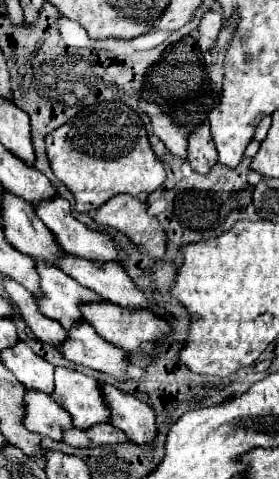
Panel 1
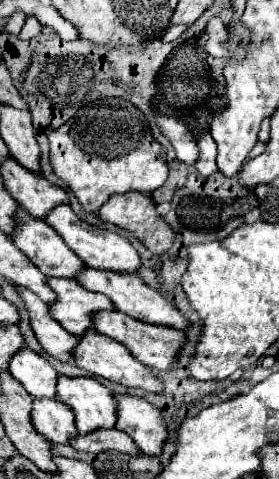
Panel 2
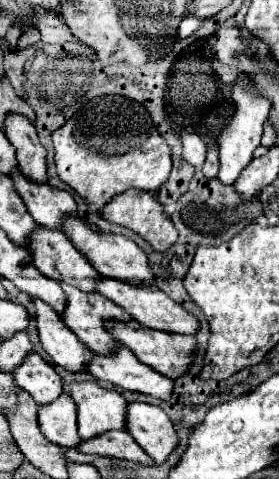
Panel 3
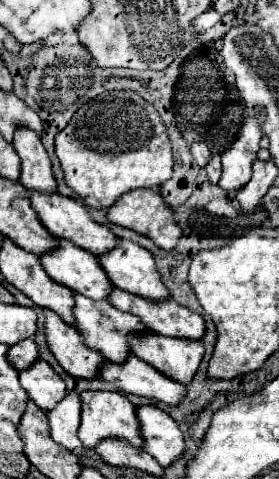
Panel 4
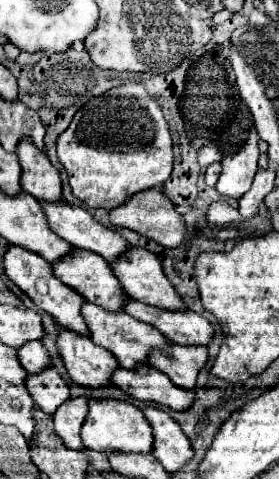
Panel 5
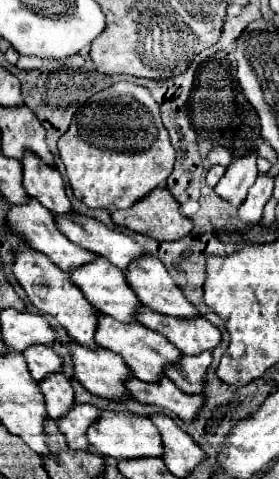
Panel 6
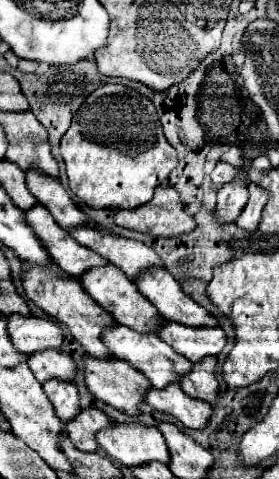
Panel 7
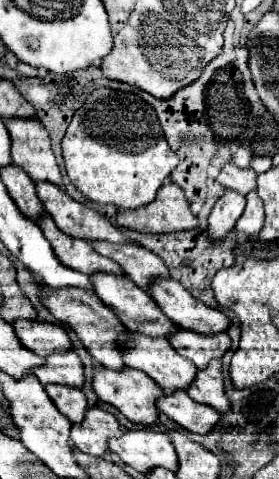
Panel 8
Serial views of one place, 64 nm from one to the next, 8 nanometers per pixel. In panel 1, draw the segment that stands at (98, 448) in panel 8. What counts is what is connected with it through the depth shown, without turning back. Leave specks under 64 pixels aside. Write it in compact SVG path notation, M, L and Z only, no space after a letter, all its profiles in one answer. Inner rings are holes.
M26 390L24 412L24 426L40 436L62 440L62 430L72 428L72 416L44 392Z

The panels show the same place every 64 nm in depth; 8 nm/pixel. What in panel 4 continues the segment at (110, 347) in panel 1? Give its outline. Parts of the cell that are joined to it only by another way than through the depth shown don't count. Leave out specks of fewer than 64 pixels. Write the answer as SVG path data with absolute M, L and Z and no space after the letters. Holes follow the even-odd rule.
M128 354L128 360L124 364L104 362L100 366L100 378L112 382L122 392L154 398L172 406L176 406L186 394L184 384L160 374L134 354Z

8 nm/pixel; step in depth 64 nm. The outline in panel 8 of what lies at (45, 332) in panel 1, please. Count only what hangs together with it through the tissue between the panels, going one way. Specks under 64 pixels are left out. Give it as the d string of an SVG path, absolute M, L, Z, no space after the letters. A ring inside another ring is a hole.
M124 366L122 370L110 370L110 368L94 368L94 378L92 378L92 390L98 394L98 398L106 404L112 404L118 408L128 420L136 424L152 424L158 420L158 410L154 402L164 396L164 392L152 382L144 372L134 370Z

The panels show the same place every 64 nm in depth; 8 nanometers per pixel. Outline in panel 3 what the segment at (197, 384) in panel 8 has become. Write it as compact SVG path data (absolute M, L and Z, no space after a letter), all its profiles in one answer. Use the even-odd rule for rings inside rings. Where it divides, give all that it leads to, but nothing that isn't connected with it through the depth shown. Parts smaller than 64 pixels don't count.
M114 320L108 324L108 332L112 332L112 338L116 338L122 346L130 348L140 362L148 364L150 368L154 368L156 372L170 376L170 378L178 378L182 376L188 366L192 364L192 350L196 346L196 338L194 336L184 336L184 334L174 334L174 332L156 332L152 328L144 328L140 322L136 320Z

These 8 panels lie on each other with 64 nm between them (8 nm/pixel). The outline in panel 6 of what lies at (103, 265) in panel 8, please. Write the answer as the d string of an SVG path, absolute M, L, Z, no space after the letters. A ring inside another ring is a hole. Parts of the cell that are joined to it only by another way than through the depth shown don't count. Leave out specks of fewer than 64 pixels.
M28 198L28 202L24 202L22 206L18 204L10 204L8 206L8 212L4 216L4 230L18 238L20 242L28 244L30 248L46 254L58 268L62 270L70 270L70 268L76 268L76 266L82 266L86 262L92 262L94 260L94 254L72 244L66 236L62 236L54 224L54 218L52 218L52 212L48 212L48 208L44 208L42 204L38 204L34 198Z

